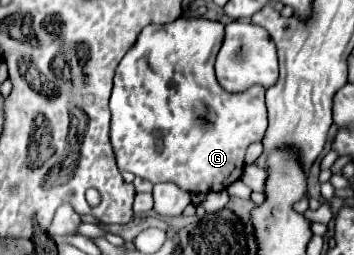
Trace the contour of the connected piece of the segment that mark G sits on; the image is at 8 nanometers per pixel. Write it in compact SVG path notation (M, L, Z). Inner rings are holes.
M179 17L173 23L167 25L149 25L141 31L141 35L137 37L135 45L125 53L125 59L119 63L117 71L115 71L115 81L113 81L113 93L111 93L111 143L115 149L115 157L117 157L117 165L121 171L129 171L137 177L143 177L151 183L175 183L179 189L187 191L187 193L211 193L211 191L223 191L225 187L229 187L231 183L235 183L241 175L243 175L243 167L245 167L245 151L251 143L261 141L263 133L267 129L267 105L265 105L265 91L263 87L251 87L245 93L239 95L231 95L227 91L223 91L223 87L217 83L215 79L215 55L223 43L223 23L217 21L207 21L207 19L183 19Z

